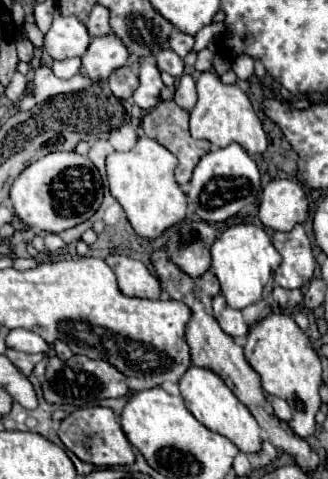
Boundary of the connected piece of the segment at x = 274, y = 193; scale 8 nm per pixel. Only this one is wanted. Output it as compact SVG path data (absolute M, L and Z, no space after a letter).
M271 180L261 194L259 220L269 230L289 232L307 218L309 202L303 188L293 180Z

